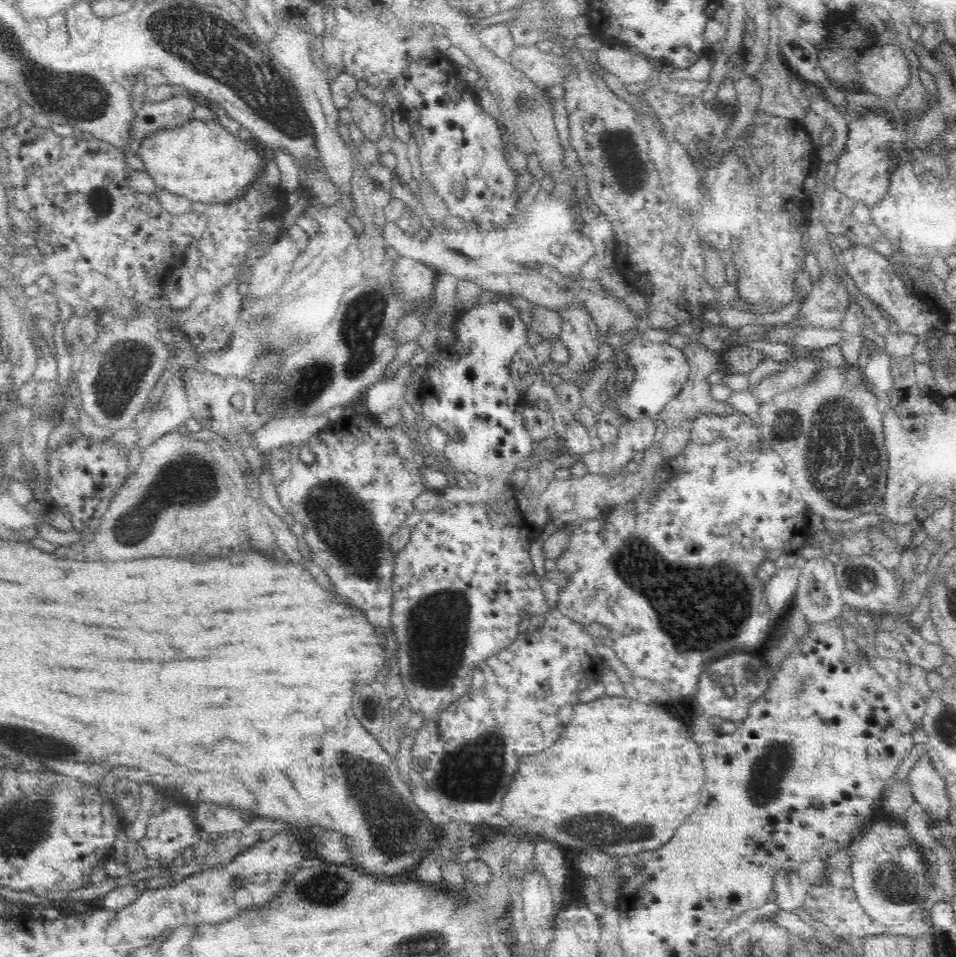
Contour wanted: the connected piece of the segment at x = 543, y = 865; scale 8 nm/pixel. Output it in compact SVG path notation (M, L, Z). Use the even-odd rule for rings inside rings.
M548 840L535 843L535 855L532 860L532 866L546 877L553 896L556 913L565 906L564 888L568 888L567 878L567 858L566 851L560 844Z

